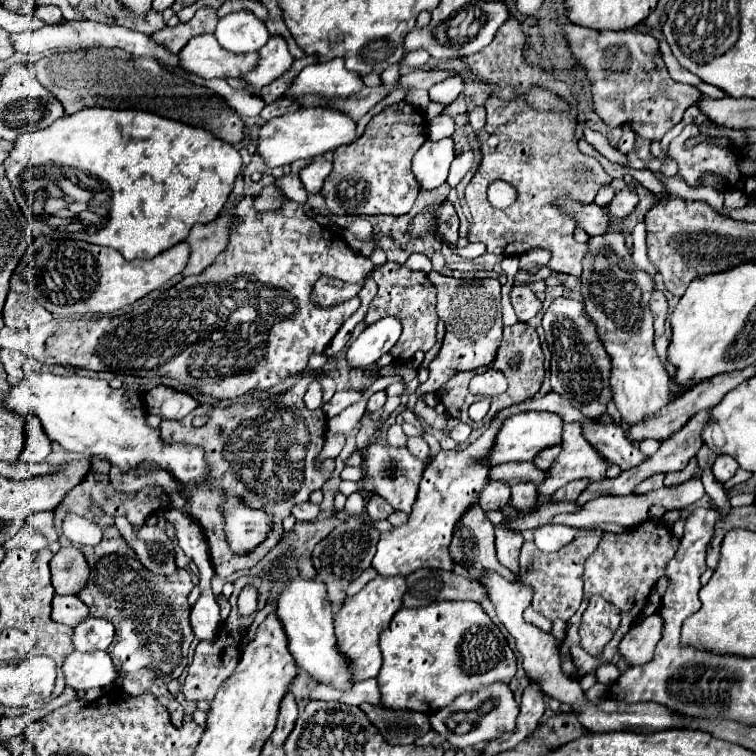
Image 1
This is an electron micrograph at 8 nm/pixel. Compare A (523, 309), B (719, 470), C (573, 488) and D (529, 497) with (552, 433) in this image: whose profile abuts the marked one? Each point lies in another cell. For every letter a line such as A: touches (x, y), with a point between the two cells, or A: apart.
A: apart
B: apart
C: apart
D: apart

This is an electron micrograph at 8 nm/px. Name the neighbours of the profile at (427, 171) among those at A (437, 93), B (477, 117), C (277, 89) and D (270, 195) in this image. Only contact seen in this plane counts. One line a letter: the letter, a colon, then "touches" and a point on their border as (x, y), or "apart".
A: apart
B: apart
C: apart
D: apart

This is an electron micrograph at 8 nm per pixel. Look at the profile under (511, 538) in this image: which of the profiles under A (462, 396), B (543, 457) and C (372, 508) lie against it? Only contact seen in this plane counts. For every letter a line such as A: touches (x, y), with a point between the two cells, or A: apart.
A: apart
B: apart
C: apart

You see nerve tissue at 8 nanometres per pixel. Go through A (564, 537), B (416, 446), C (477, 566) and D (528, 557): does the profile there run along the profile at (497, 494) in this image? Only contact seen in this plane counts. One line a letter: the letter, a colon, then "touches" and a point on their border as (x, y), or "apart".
A: apart
B: apart
C: touches (481, 507)
D: apart

